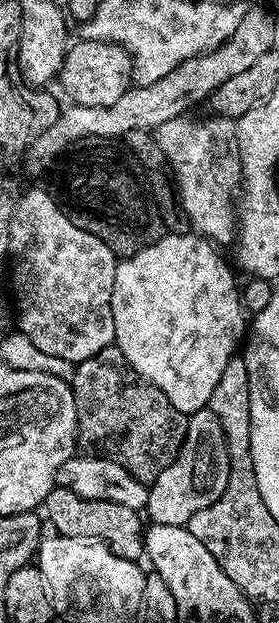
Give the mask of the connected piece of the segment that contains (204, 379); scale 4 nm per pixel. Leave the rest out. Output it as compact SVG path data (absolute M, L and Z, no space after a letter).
M167 233L153 245L141 249L141 253L120 258L113 277L111 308L114 346L121 349L129 365L133 365L141 377L157 385L157 389L161 389L161 393L173 401L176 409L188 417L210 404L213 389L217 389L217 381L221 381L225 365L236 358L245 335L245 312L240 284L235 284L236 272L232 264L227 264L215 251L218 251L216 244L198 233Z

